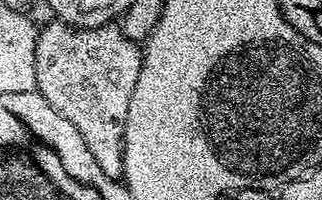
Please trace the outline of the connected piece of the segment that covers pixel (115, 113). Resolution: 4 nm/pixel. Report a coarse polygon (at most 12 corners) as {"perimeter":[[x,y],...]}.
{"perimeter":[[50,19],[41,97],[121,178],[139,42]]}

